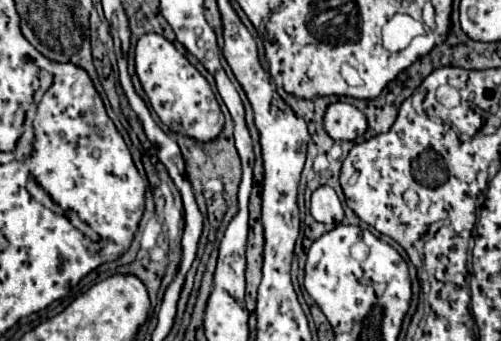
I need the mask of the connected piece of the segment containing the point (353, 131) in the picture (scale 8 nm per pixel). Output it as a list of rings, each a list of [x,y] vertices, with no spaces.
[[[337,101],[325,113],[325,131],[335,141],[355,141],[365,135],[367,121],[357,107]]]

